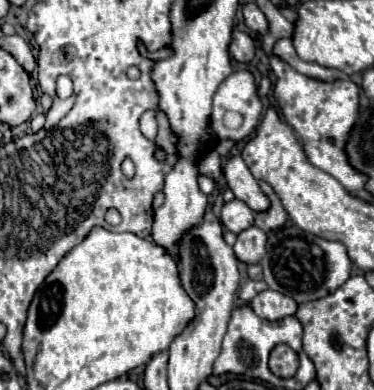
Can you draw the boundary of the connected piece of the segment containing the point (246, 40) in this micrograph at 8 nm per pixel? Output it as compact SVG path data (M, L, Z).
M234 31L232 33L232 43L230 43L230 53L236 61L240 63L250 63L256 55L256 45L252 37L244 31Z

